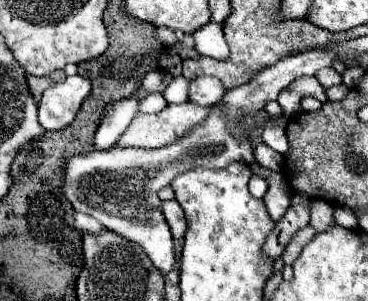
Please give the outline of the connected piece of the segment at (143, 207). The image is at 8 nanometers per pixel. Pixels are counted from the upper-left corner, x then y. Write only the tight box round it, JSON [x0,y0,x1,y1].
[64,109,254,275]

